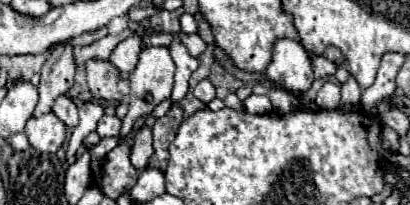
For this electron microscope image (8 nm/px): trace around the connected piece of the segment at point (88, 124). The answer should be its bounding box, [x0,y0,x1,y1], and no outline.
[66,102,104,164]

